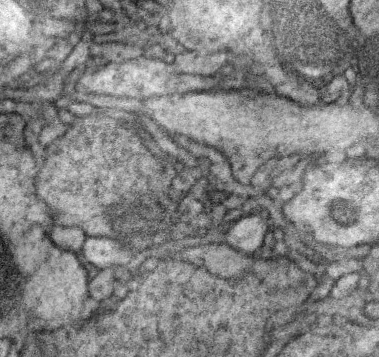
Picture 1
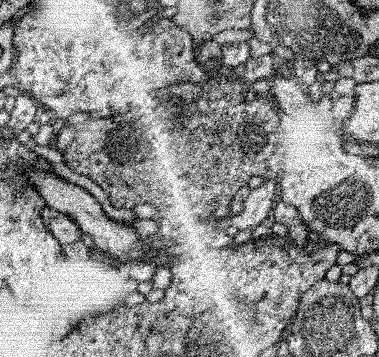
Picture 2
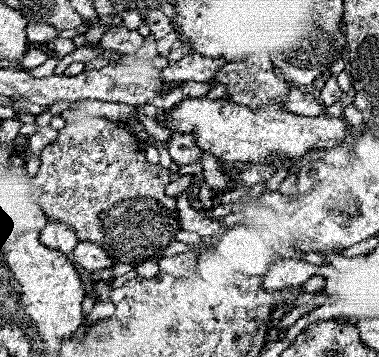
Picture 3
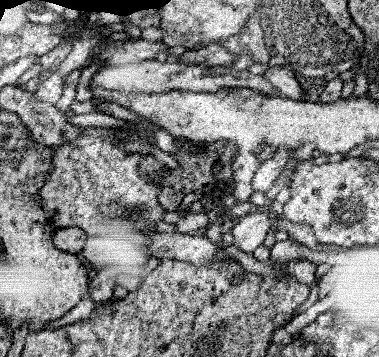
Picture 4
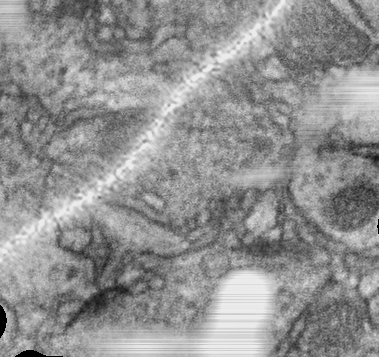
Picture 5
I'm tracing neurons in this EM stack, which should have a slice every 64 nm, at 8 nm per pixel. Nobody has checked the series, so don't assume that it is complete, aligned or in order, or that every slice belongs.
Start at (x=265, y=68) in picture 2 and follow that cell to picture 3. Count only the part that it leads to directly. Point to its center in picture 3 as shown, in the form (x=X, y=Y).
(x=302, y=104)

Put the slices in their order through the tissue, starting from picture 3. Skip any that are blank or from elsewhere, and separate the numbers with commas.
3, 1, 4, 5, 2

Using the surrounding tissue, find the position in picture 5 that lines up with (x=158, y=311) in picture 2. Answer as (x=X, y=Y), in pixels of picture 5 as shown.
(x=162, y=299)

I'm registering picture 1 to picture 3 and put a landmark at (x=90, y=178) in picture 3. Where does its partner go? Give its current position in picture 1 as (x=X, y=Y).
(x=97, y=172)

